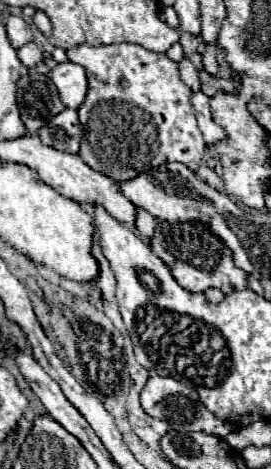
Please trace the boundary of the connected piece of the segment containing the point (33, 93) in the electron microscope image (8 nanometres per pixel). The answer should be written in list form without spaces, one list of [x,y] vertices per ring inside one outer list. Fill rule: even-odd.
[[[29,74],[21,76],[17,82],[17,104],[21,110],[21,120],[29,134],[35,134],[47,120],[65,110],[59,92],[49,76],[35,80]]]

